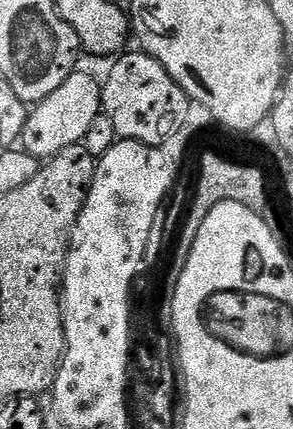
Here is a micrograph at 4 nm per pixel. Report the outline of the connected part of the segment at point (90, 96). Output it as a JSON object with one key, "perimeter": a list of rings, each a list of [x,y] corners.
{"perimeter":[[[75,72],[51,92],[42,102],[36,103],[29,111],[29,119],[23,127],[20,149],[26,150],[31,156],[39,160],[53,158],[63,148],[71,148],[84,143],[87,136],[87,128],[91,128],[91,123],[95,121],[95,116],[103,113],[101,108],[101,88],[102,83],[97,82],[89,74]]]}

